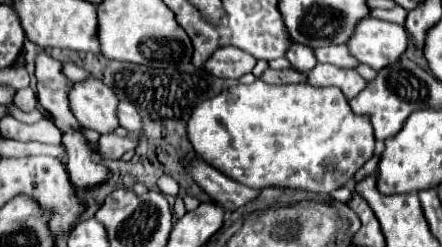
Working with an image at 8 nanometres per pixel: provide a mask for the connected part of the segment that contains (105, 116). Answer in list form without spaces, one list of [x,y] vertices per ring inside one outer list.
[[[90,76],[74,82],[72,90],[68,92],[68,102],[80,126],[92,128],[100,134],[110,134],[118,128],[118,98],[102,80]]]

